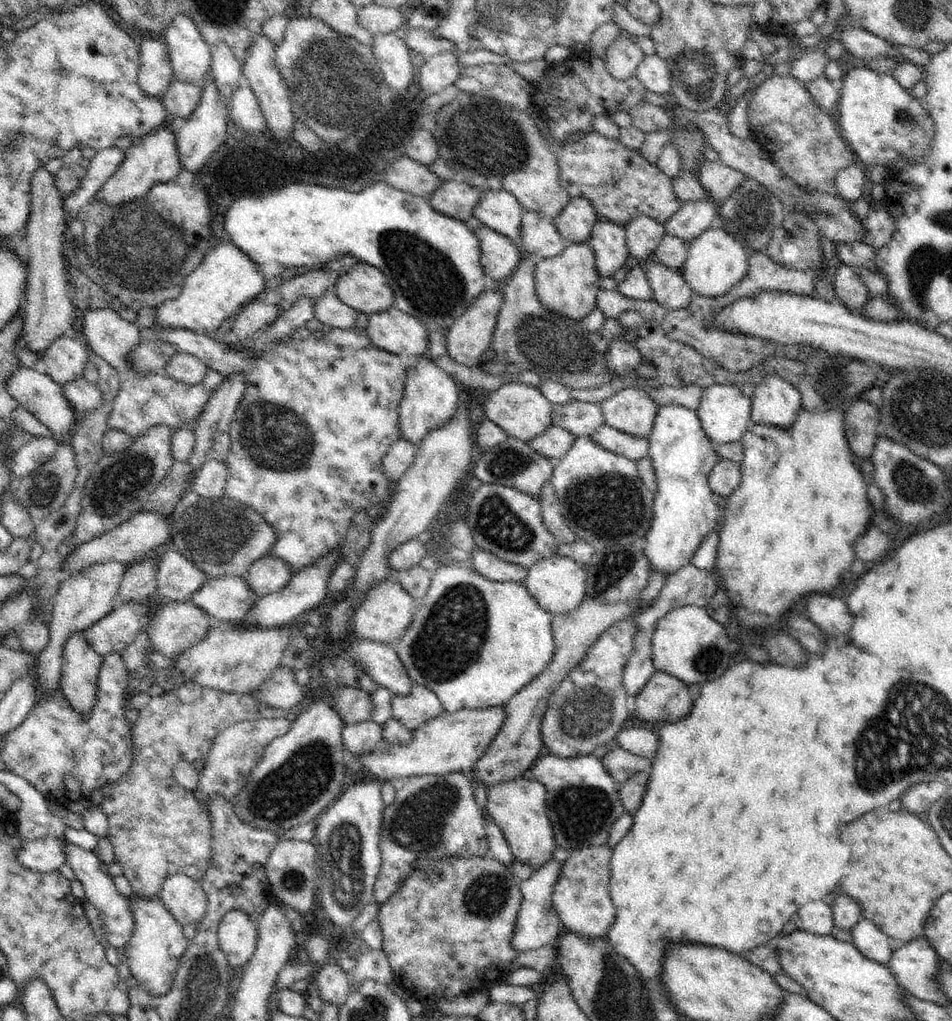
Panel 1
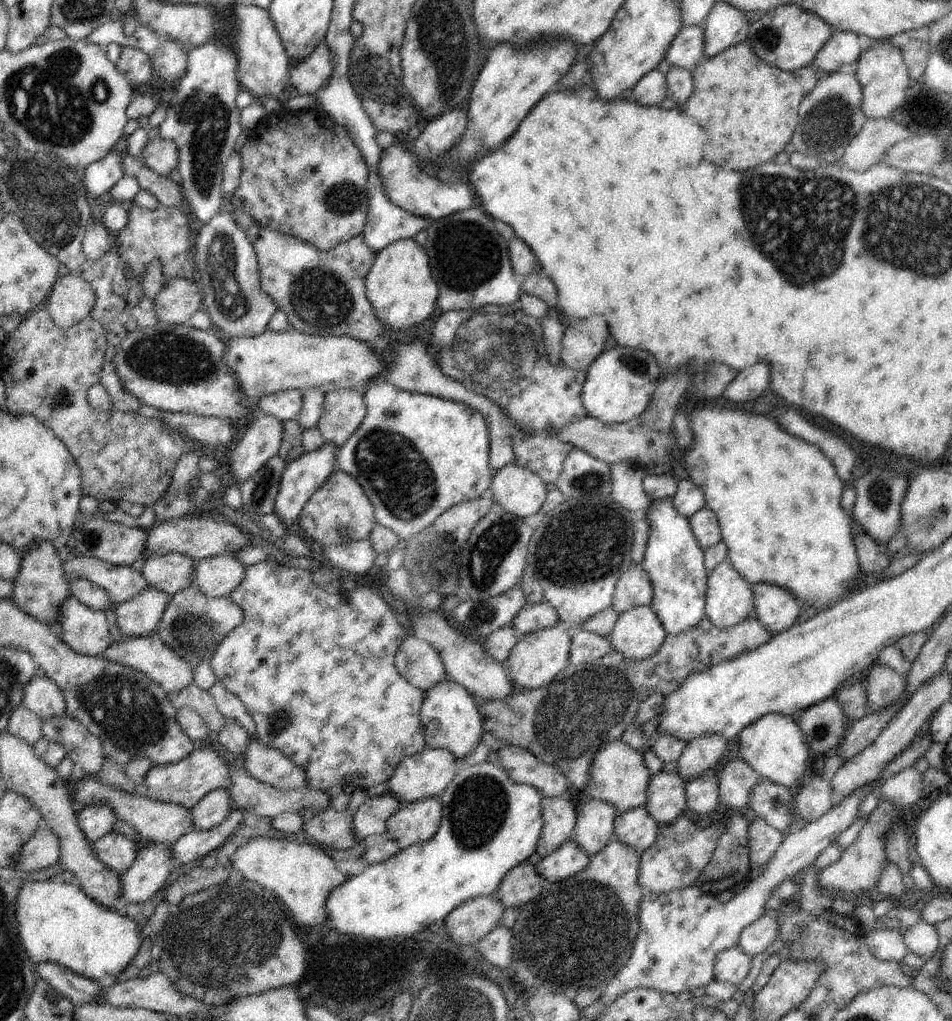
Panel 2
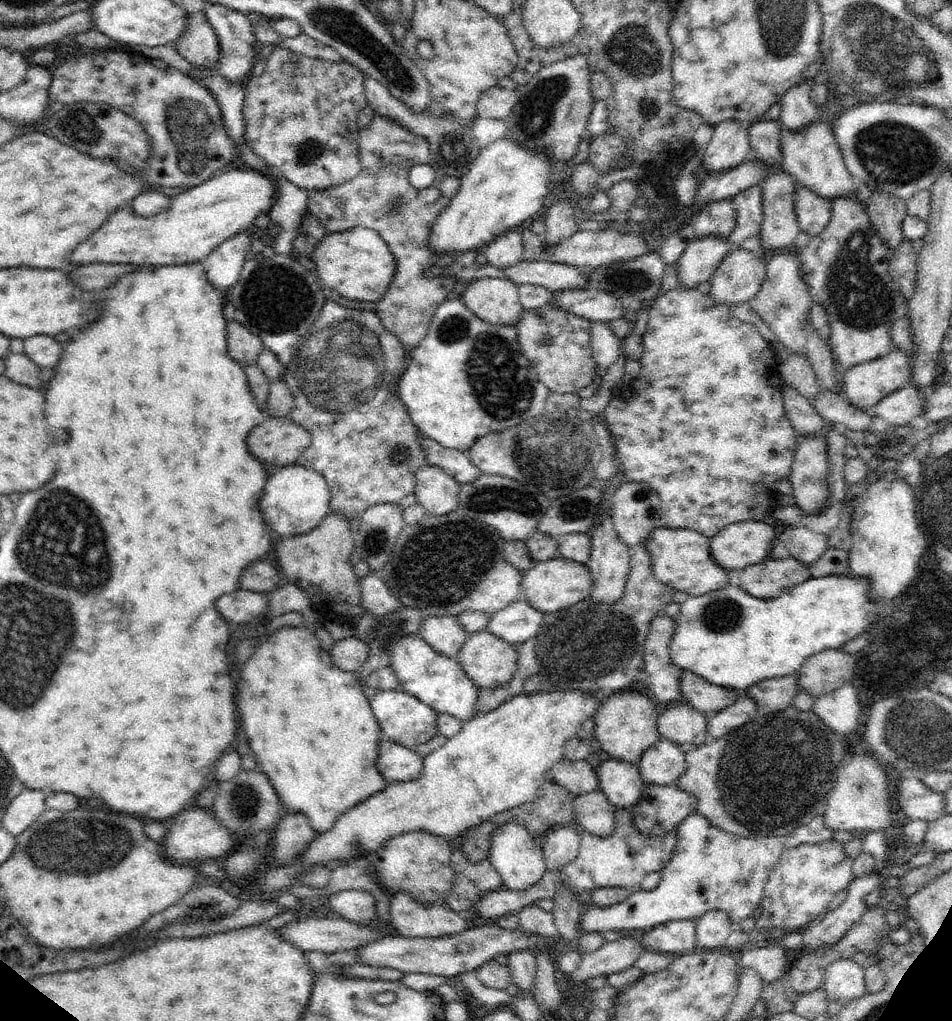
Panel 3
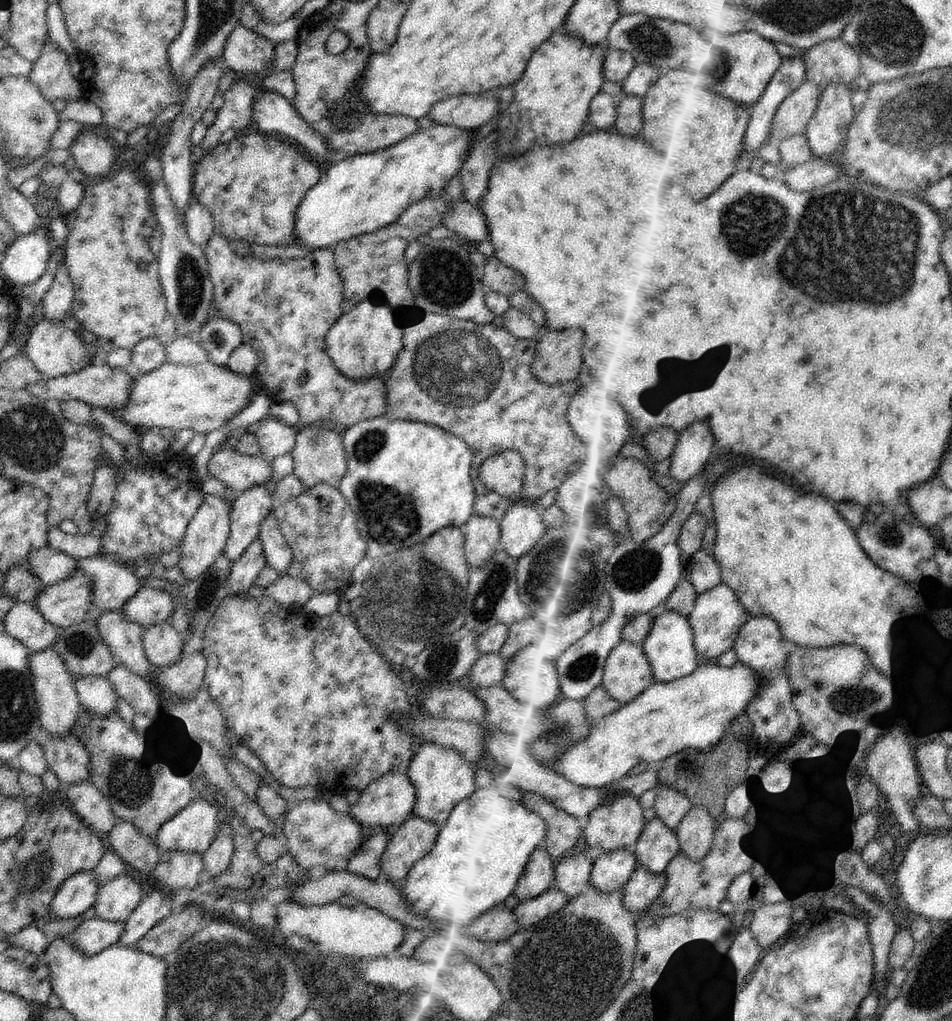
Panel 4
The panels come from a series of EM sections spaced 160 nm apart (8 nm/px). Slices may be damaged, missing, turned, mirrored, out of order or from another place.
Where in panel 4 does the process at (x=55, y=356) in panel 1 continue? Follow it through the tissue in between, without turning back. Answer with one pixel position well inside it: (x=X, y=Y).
(x=114, y=902)

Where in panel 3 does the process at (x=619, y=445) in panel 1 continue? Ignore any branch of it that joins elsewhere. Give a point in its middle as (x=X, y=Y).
(x=445, y=634)

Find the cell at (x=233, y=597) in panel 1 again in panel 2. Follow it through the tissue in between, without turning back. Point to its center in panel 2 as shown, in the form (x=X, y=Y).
(x=170, y=574)

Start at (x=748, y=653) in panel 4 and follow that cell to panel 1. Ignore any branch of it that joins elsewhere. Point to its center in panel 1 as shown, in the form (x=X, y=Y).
(x=775, y=401)

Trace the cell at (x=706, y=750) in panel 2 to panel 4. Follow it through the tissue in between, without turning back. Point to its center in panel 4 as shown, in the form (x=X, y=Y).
(x=670, y=805)

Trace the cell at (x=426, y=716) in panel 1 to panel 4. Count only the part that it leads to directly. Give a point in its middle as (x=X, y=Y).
(x=318, y=455)

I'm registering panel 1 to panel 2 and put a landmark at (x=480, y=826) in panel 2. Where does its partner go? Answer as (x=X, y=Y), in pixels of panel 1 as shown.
(x=422, y=264)

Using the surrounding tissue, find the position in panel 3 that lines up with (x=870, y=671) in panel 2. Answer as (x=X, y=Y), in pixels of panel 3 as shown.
(x=402, y=871)

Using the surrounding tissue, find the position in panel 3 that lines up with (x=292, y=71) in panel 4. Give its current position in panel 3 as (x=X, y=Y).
(x=179, y=69)

